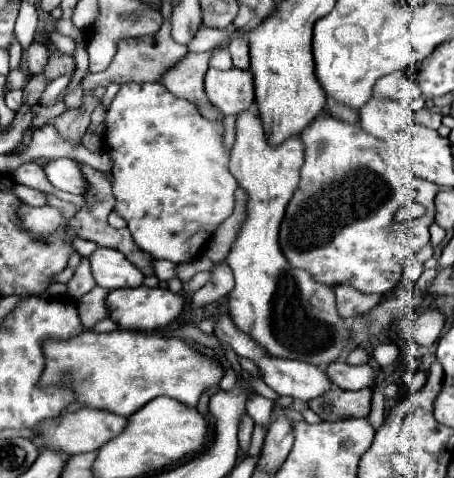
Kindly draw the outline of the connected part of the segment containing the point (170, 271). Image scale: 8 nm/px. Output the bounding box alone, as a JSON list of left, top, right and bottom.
[153,260,177,282]

